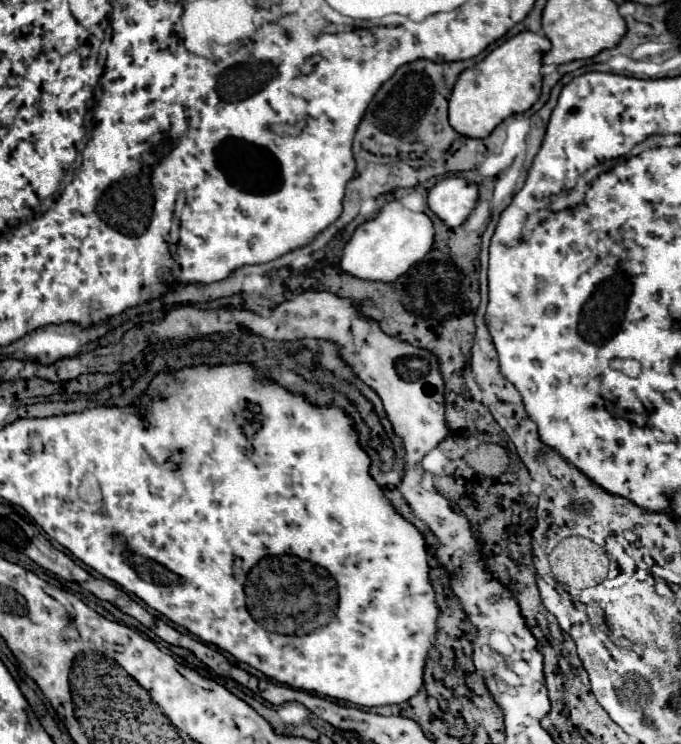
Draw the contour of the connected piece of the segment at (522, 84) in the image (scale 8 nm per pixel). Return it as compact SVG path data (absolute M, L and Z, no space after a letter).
M522 31L490 51L480 63L462 71L450 97L448 119L452 129L466 137L488 137L506 117L528 111L540 95L542 55L548 49L550 41L544 35Z

